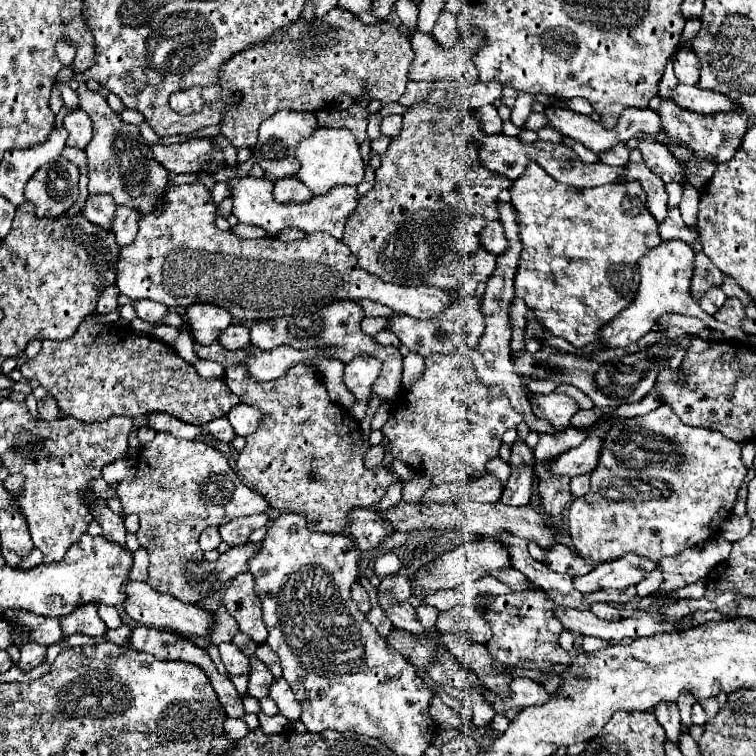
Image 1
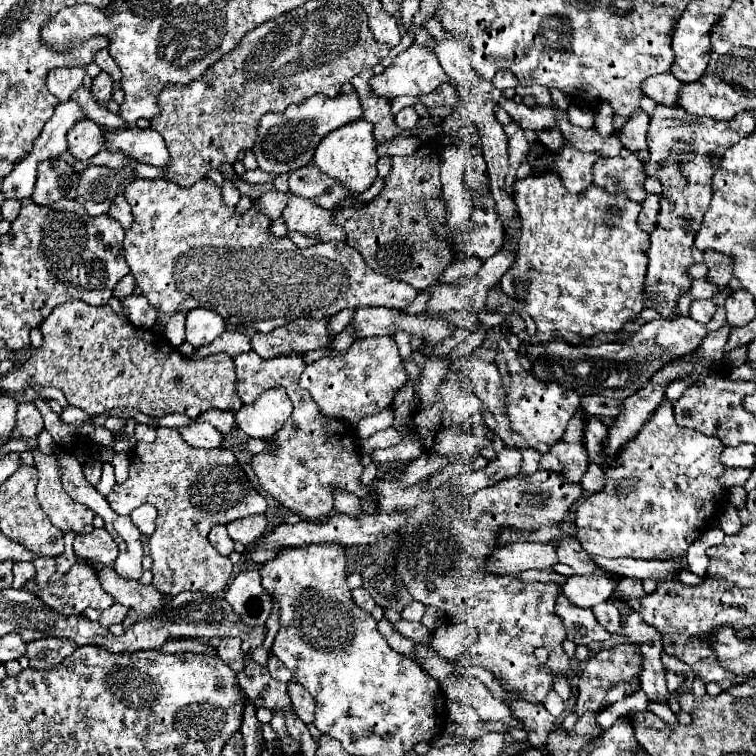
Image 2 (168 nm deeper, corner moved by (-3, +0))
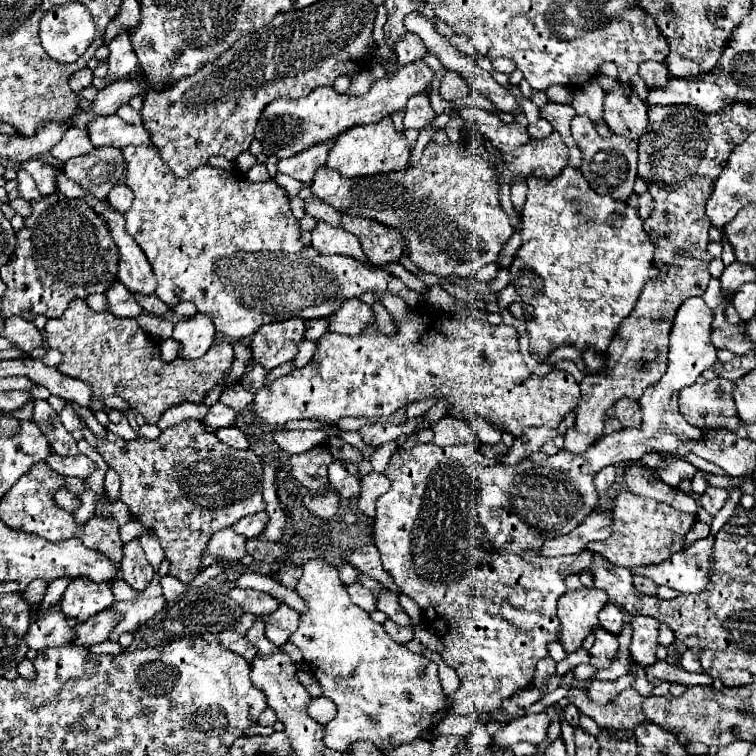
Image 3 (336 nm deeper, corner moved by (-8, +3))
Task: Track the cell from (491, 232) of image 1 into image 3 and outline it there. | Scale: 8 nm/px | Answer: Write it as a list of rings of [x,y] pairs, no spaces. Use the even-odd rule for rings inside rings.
[[[558,132],[542,140],[530,138],[526,144],[508,152],[494,148],[494,154],[478,136],[466,136],[462,142],[448,144],[430,140],[420,162],[398,172],[350,180],[340,176],[338,170],[322,166],[314,174],[312,192],[342,214],[370,218],[398,230],[406,240],[408,258],[420,270],[436,276],[474,278],[470,272],[496,262],[502,246],[514,234],[498,200],[500,168],[506,168],[510,176],[528,178],[558,176],[568,164],[568,146]]]

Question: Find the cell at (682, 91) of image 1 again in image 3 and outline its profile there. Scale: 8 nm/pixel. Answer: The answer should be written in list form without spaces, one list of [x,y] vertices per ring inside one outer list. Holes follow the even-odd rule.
[[[642,62],[640,68],[638,68],[638,74],[642,76],[642,80],[648,84],[648,86],[666,86],[670,74],[668,70],[664,68],[664,64],[660,62]]]

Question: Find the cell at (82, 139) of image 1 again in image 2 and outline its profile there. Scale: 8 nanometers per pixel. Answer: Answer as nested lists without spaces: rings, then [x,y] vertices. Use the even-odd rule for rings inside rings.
[[[81,119],[67,133],[67,147],[77,159],[85,161],[85,159],[89,159],[101,151],[103,129],[97,123],[93,123],[91,119]]]

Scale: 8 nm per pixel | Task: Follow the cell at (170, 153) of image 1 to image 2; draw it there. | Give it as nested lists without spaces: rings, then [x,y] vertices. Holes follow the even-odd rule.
[[[117,129],[105,133],[105,147],[109,151],[123,151],[129,157],[135,157],[141,163],[155,165],[155,167],[167,167],[171,165],[169,149],[163,141],[163,137],[153,129]]]

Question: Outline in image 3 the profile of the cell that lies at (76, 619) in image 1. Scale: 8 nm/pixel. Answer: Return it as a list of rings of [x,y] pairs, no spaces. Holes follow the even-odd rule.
[[[156,572],[152,582],[146,586],[144,592],[140,592],[136,596],[136,600],[112,604],[112,606],[116,606],[116,610],[120,610],[124,614],[124,622],[120,622],[120,626],[116,626],[116,630],[110,634],[110,640],[116,642],[122,632],[132,632],[132,626],[138,626],[140,622],[148,622],[150,618],[154,618],[164,608],[164,604],[166,604],[166,600],[162,596],[160,574]]]

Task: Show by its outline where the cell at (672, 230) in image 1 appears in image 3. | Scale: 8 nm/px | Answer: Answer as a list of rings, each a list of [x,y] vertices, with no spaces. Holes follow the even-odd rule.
[[[644,192],[644,194],[630,194],[630,198],[626,200],[626,204],[638,208],[642,220],[648,218],[648,214],[652,212],[652,198],[650,198],[648,192]]]

